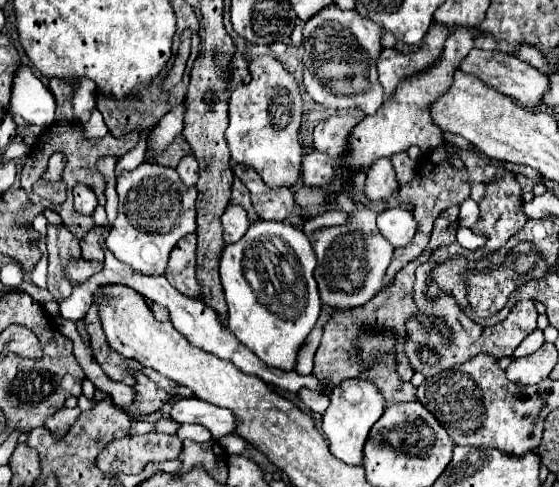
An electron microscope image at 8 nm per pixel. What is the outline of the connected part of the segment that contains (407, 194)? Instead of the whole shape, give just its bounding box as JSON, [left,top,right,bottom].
[383,146,507,288]

